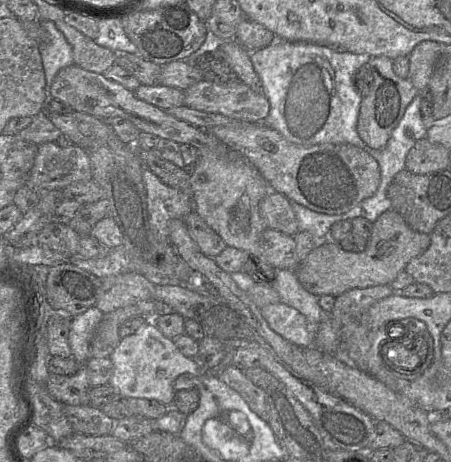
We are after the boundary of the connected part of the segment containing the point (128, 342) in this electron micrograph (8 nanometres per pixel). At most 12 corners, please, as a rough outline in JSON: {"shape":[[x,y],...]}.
{"shape":[[153,321],[109,356],[122,398],[172,407],[174,382],[199,376]]}

